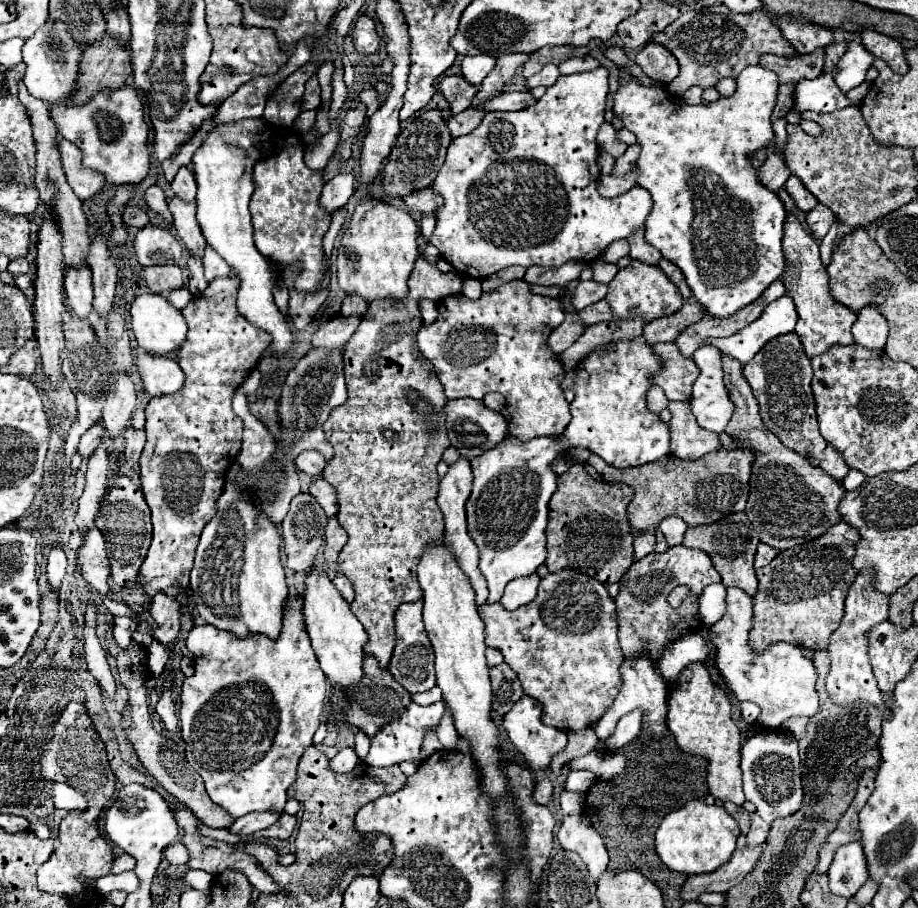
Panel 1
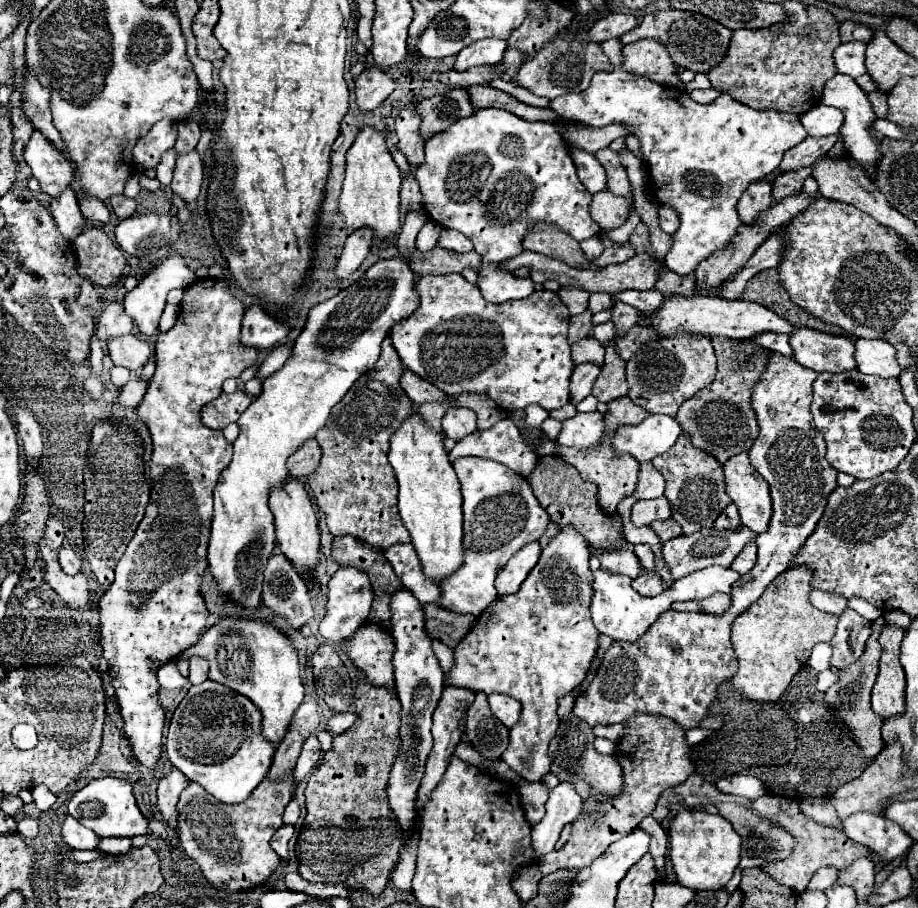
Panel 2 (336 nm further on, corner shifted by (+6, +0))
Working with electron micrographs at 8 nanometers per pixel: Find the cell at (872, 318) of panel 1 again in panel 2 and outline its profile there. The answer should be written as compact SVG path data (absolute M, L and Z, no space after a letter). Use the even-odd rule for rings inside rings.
M858 339L856 343L858 371L878 377L898 377L900 365L896 361L896 349L888 341Z

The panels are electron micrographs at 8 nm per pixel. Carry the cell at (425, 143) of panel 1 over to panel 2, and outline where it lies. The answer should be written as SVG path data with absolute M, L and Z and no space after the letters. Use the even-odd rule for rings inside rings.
M450 89L444 95L434 95L432 99L420 101L418 113L422 117L422 127L420 127L422 137L430 139L432 135L446 129L456 119L472 115L474 107L468 99L466 89Z

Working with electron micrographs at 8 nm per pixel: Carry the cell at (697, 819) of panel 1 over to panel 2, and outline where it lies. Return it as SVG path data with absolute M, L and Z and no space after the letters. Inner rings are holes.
M682 809L670 821L670 859L676 871L678 881L696 891L718 891L724 889L726 883L732 879L742 851L742 839L722 815L710 815L706 811L690 811Z

